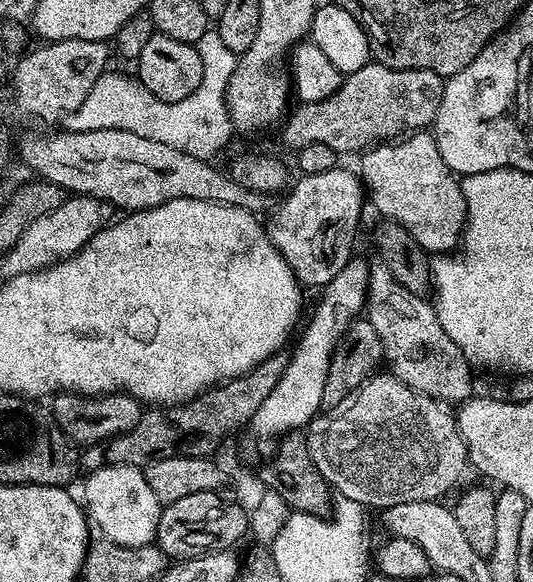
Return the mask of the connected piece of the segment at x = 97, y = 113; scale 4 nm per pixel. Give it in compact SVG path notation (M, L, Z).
M209 31L201 35L201 39L194 47L201 55L203 70L201 87L197 87L193 95L180 101L162 101L153 96L134 76L126 77L123 73L108 71L102 73L97 83L93 83L93 91L85 95L85 103L81 103L81 107L77 107L62 118L62 128L67 131L101 131L102 129L133 131L133 135L145 135L145 139L154 139L157 143L169 143L169 147L177 147L177 151L185 151L185 155L197 155L197 159L202 161L215 159L215 156L226 147L231 133L233 134L231 116L227 110L227 88L239 57L233 51L229 51L229 47L225 47L225 42L217 31Z

